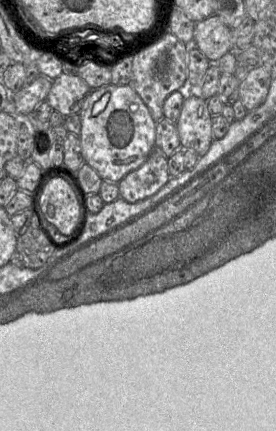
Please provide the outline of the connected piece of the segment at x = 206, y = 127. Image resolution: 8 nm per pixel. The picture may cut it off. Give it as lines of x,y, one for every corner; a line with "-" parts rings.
187,95
175,123
181,147
193,150
200,157
204,156
213,142
212,117
207,100

